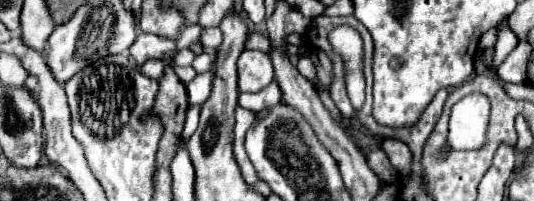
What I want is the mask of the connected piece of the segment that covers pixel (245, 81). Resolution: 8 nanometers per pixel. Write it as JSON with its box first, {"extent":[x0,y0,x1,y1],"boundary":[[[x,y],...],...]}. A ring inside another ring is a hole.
{"extent":[237,50,273,92],"boundary":[[[243,50],[239,56],[237,88],[239,92],[259,92],[273,82],[273,64],[269,54],[259,50]]]}

